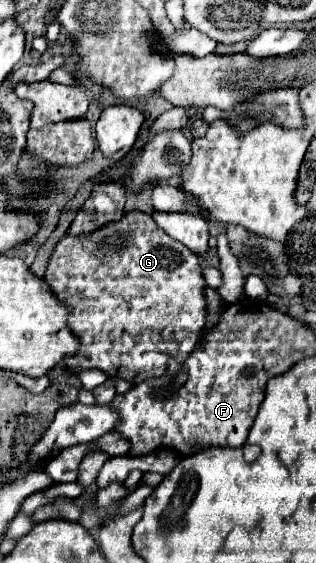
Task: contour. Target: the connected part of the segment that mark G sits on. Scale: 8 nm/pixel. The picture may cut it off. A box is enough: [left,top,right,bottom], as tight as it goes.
[45,210,207,384]

